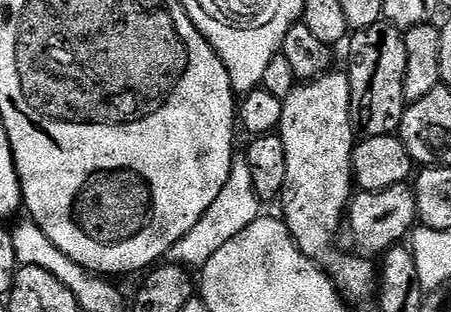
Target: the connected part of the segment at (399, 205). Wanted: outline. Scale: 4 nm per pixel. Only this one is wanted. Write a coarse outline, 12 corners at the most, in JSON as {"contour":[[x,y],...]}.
{"contour":[[413,186],[359,190],[344,220],[353,250],[378,257],[415,230]]}

